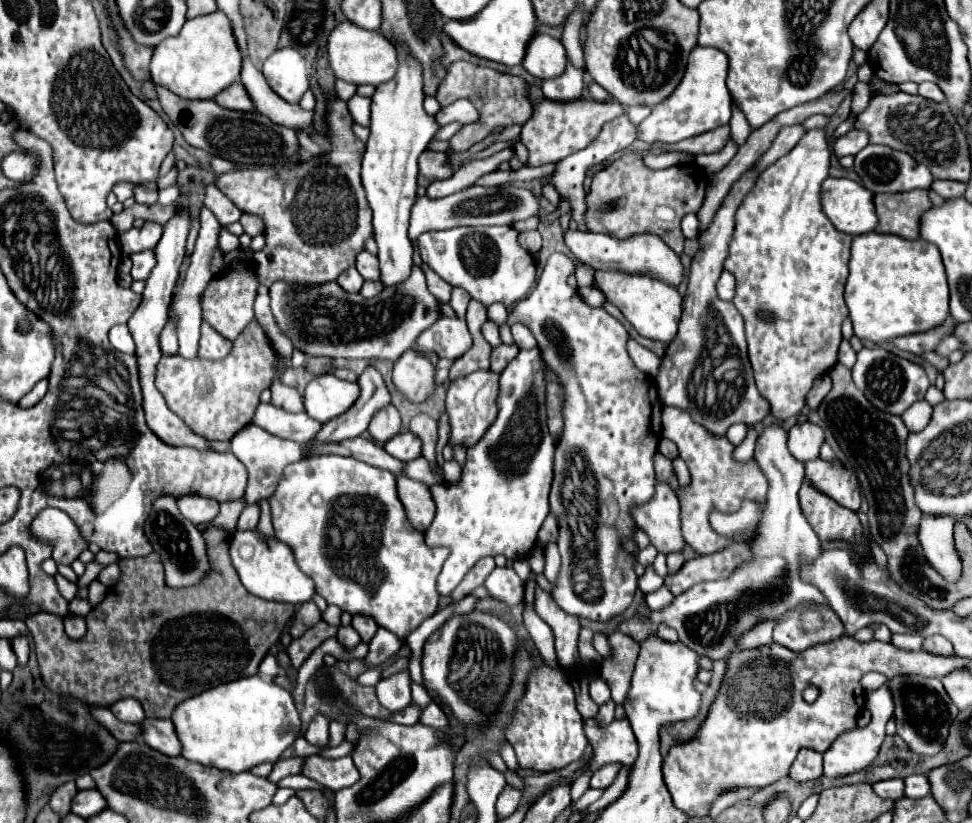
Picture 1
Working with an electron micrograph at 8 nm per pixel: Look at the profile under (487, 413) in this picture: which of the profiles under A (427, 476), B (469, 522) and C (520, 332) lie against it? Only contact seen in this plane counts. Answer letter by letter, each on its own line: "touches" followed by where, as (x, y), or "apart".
A: apart
B: touches (496, 413)
C: apart

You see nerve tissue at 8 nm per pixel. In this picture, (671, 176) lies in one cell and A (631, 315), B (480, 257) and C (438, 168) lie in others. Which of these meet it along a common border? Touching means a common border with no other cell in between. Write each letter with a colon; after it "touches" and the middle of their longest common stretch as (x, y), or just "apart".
A: apart
B: apart
C: apart

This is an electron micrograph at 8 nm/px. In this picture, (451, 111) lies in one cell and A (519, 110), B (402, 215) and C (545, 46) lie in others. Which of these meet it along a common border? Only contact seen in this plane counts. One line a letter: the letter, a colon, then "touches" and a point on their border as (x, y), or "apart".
A: touches (473, 105)
B: touches (437, 121)
C: apart

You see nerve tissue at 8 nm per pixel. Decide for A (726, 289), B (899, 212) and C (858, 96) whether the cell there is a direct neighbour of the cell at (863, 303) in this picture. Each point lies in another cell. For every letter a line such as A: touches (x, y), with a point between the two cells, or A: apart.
A: apart
B: touches (896, 235)
C: apart

